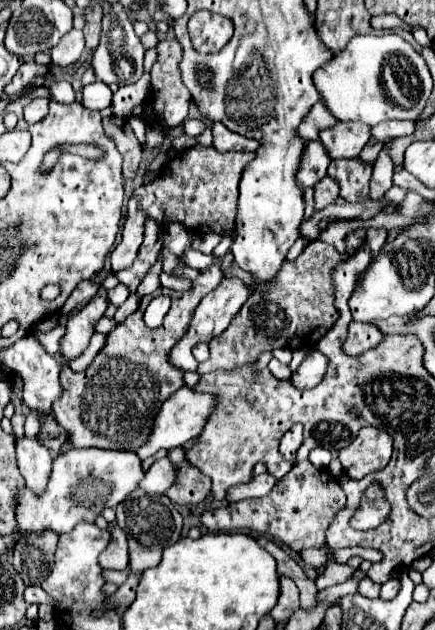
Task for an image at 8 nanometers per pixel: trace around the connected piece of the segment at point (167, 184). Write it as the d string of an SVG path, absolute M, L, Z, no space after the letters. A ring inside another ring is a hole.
M195 146L189 150L183 150L177 154L177 158L171 158L159 178L151 186L141 186L133 192L129 204L127 204L127 220L123 224L121 242L111 252L111 268L117 272L132 266L137 258L141 240L143 240L143 222L147 218L155 218L161 224L163 222L181 222L185 228L197 234L205 232L217 232L223 234L225 230L231 230L235 224L235 212L237 212L237 196L239 196L239 180L243 168L249 164L249 160L255 158L255 152L215 152L215 148Z

